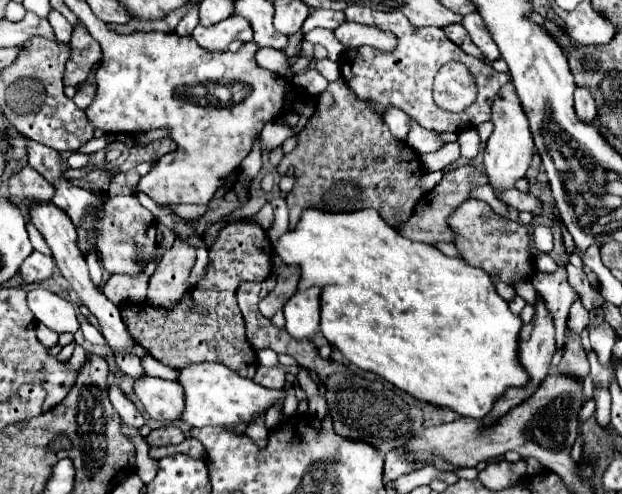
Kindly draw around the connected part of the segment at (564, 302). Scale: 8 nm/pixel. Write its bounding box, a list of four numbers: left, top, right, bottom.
[532,266,578,348]

